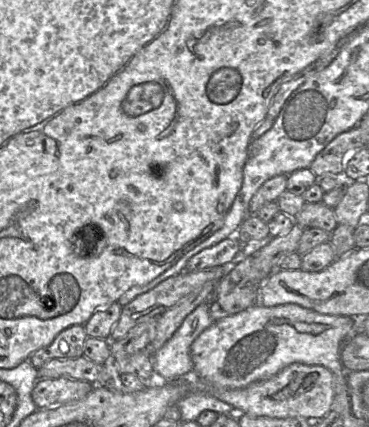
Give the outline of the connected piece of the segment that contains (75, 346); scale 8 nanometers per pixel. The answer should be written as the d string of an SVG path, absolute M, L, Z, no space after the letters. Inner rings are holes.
M73 325L61 331L54 341L33 352L28 361L37 369L52 359L70 359L83 356L87 334L83 325Z

